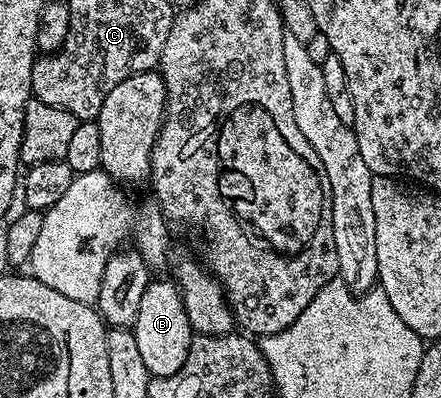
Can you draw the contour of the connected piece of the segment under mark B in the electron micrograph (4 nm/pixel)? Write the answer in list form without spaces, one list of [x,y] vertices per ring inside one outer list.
[[[150,280],[147,291],[143,291],[143,300],[139,302],[139,319],[135,319],[131,328],[150,378],[170,377],[175,375],[175,371],[179,371],[179,367],[183,367],[195,330],[187,319],[181,290],[172,280]]]

